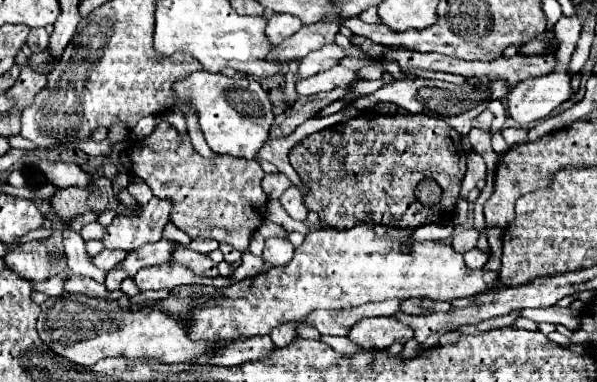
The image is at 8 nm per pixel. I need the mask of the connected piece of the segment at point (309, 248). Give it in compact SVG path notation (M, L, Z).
M355 225L345 231L337 229L319 229L311 231L303 245L295 249L295 257L291 263L283 267L273 267L267 273L259 273L251 279L243 279L231 287L207 287L207 285L181 285L171 291L169 297L155 301L151 307L165 311L167 315L173 315L177 319L185 319L187 335L191 341L235 341L255 335L269 335L271 329L289 323L289 321L301 321L305 315L317 309L329 309L329 311L341 311L359 307L373 301L385 301L385 299L433 299L433 301L453 301L459 297L479 295L485 289L493 287L497 283L497 273L487 269L467 269L463 263L463 255L457 253L451 245L445 245L441 241L423 241L413 243L411 253L401 251L401 243L405 241L407 233L401 231L401 235L393 237L375 237L371 225Z

